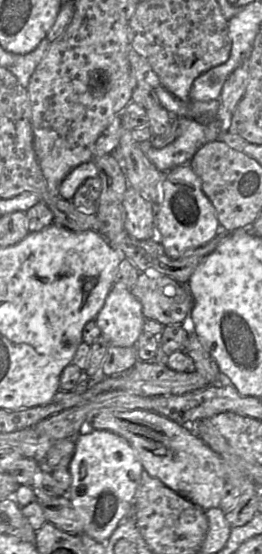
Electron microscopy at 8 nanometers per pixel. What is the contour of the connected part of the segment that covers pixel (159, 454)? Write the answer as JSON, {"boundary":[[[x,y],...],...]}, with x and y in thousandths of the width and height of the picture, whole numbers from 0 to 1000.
{"boundary":[[[393,736],[336,762],[347,773],[401,774],[473,789],[515,812],[550,848],[611,865],[634,877],[733,904],[775,921],[836,917],[863,872],[863,856],[844,825],[817,816],[721,767],[683,765],[588,742],[546,738]]]}

